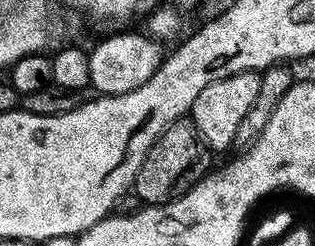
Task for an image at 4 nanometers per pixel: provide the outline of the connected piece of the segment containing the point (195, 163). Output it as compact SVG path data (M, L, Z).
M190 119L173 121L147 149L145 162L135 175L134 195L139 195L147 204L161 204L178 197L204 175L203 152L205 145Z

